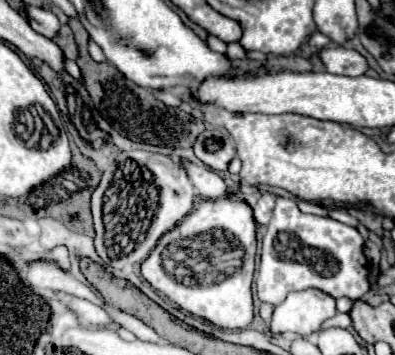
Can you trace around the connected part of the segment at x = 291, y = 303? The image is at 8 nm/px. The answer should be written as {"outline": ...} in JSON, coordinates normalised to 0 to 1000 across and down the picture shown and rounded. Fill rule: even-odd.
{"outline":[[[747,820],[696,865],[686,938],[752,938],[782,949],[803,938],[833,893],[853,882],[848,842],[818,820]]]}

